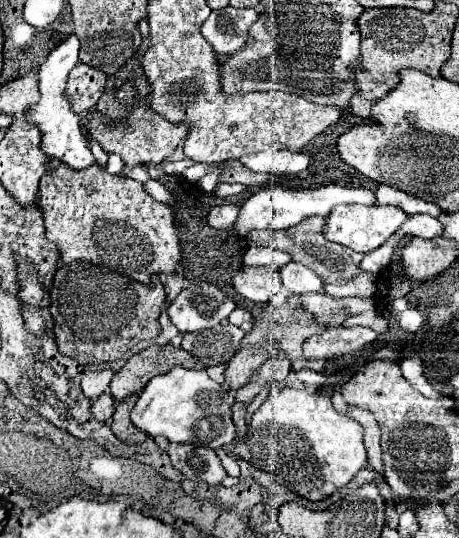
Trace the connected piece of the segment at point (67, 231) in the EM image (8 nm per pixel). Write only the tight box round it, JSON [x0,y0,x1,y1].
[39,163,181,285]

